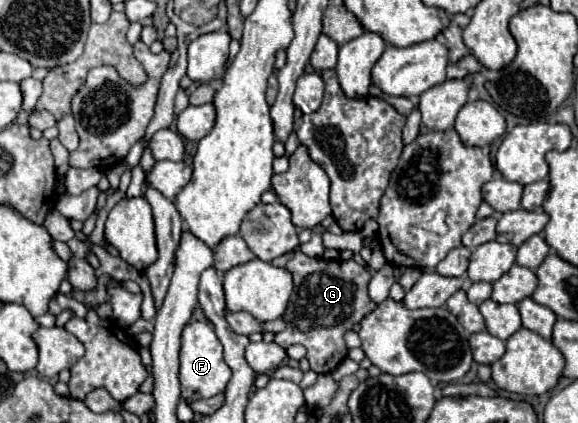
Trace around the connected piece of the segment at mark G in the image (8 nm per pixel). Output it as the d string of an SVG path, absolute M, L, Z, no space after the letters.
M295 252L285 268L291 272L295 288L283 314L285 330L275 334L275 342L281 348L291 344L305 346L305 358L309 360L311 370L317 374L329 374L347 356L347 346L343 340L345 332L349 332L371 310L377 308L377 304L367 294L371 274L355 260L311 258L301 252Z

